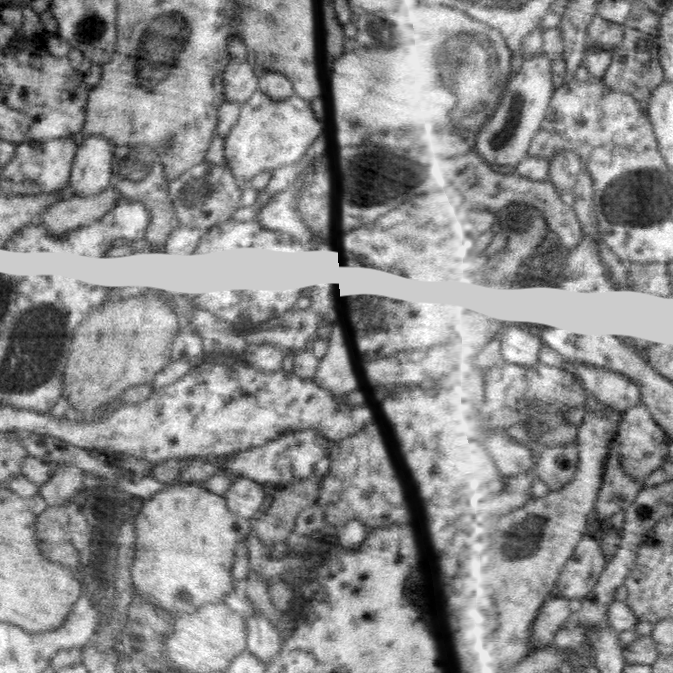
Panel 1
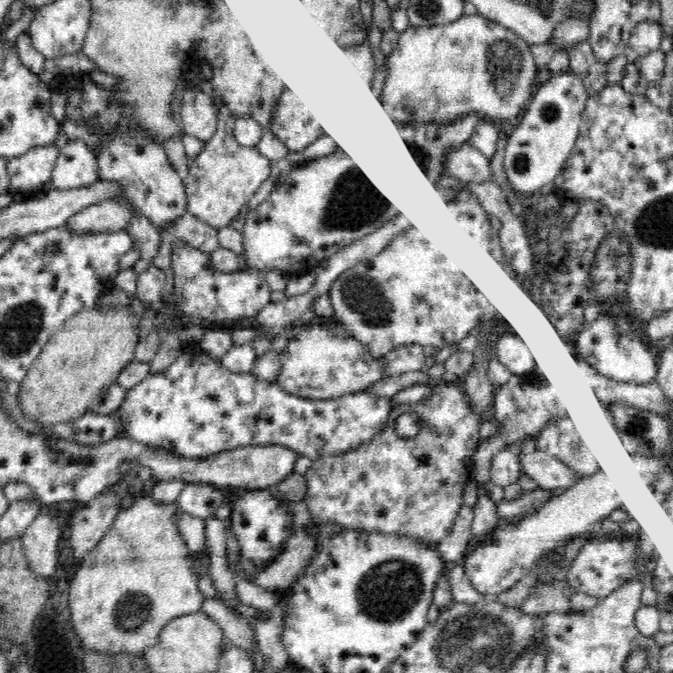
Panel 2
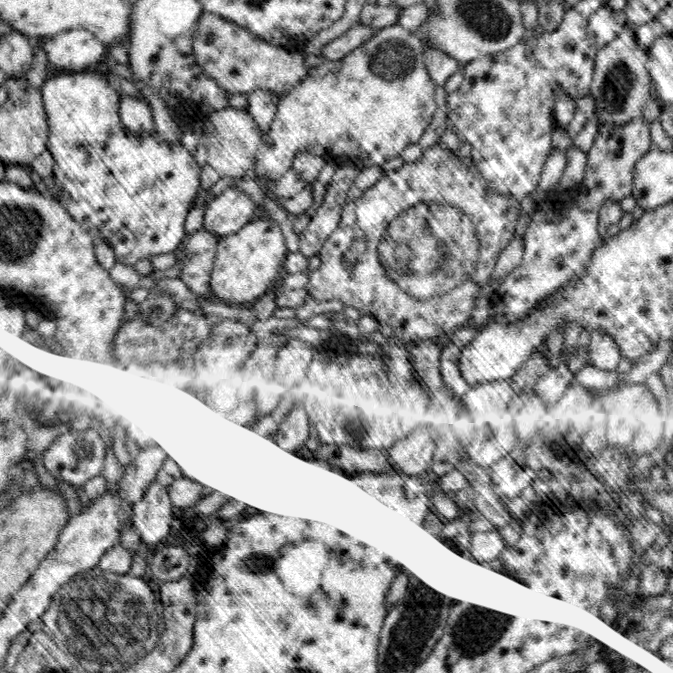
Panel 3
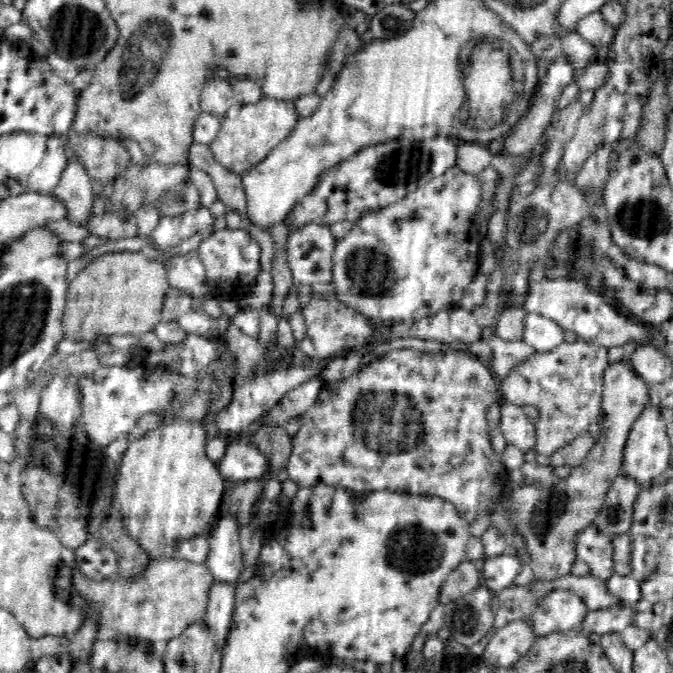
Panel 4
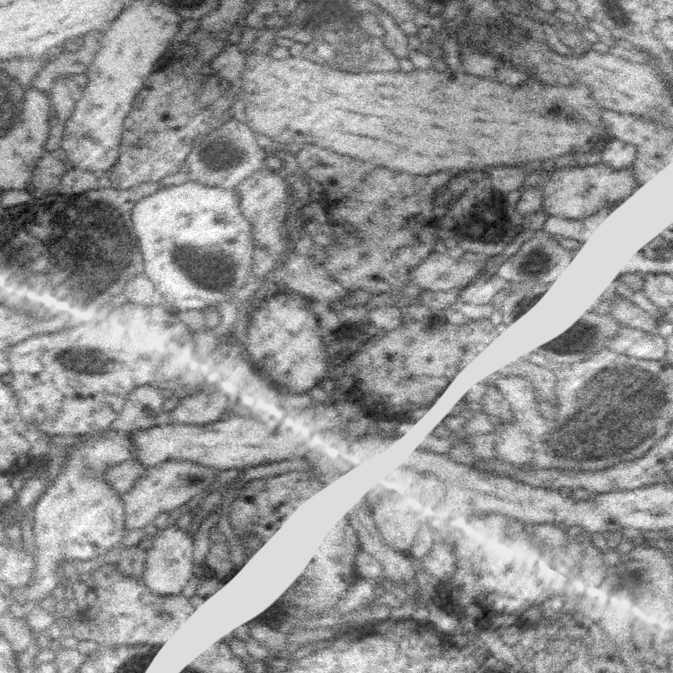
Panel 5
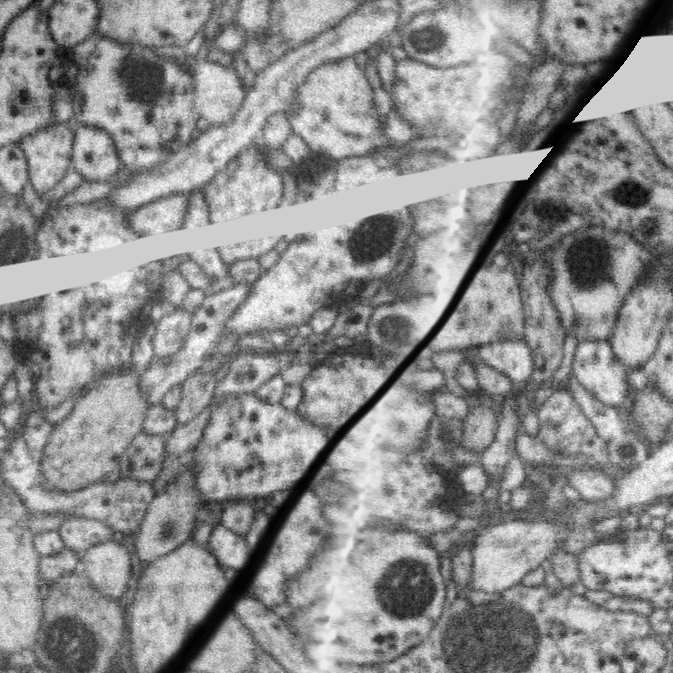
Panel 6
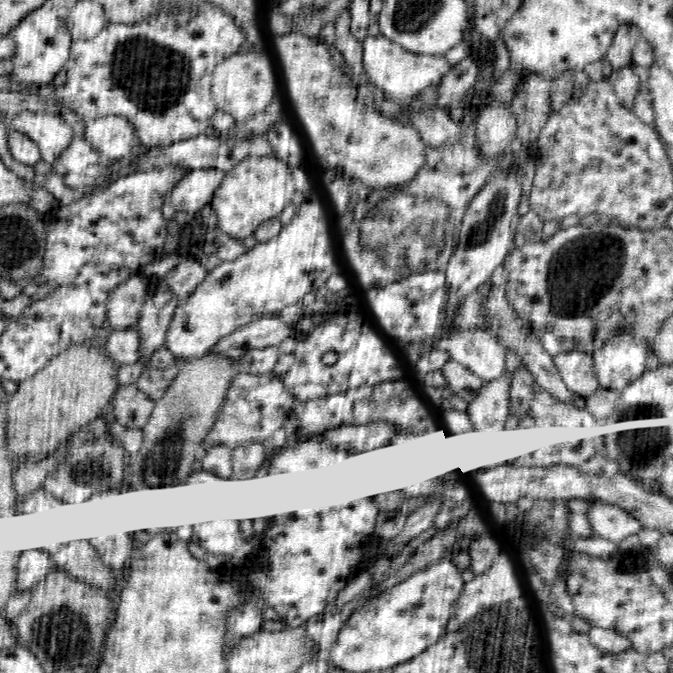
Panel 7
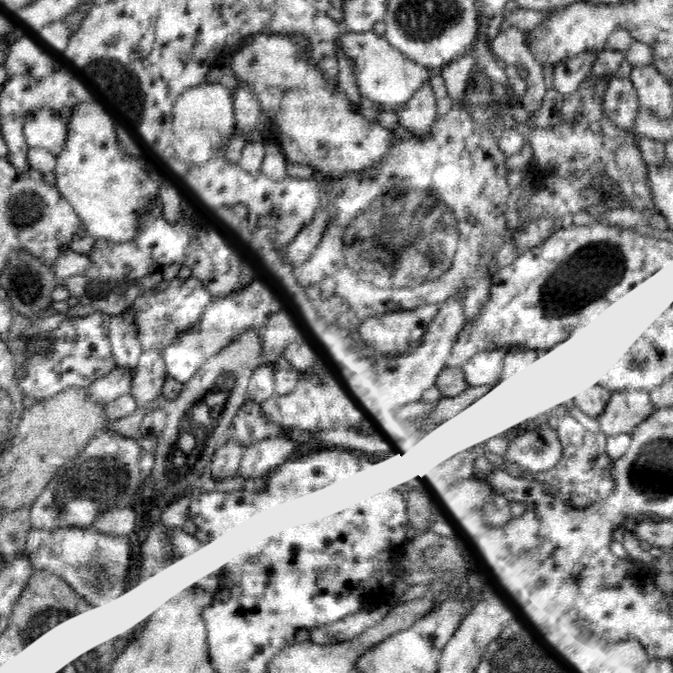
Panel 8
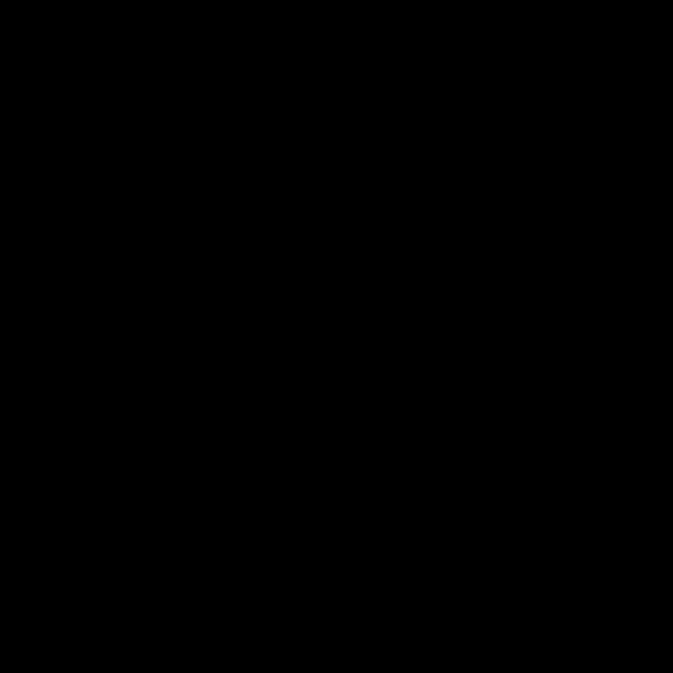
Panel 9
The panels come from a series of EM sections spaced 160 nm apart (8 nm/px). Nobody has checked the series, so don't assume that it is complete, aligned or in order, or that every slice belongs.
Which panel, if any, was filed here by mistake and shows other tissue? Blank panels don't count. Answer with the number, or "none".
5

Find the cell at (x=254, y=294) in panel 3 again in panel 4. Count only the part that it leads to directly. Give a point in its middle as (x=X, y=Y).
(x=249, y=134)

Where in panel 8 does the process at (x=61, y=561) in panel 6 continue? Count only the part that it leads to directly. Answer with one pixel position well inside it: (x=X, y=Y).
(x=12, y=582)

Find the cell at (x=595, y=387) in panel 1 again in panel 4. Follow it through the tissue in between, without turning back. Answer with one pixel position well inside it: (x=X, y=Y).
(x=651, y=363)

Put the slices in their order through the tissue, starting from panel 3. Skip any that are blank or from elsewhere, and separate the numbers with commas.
3, 8, 7, 6, 2, 1, 4

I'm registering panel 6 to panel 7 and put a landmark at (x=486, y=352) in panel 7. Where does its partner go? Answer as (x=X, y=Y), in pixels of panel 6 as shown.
(x=505, y=361)

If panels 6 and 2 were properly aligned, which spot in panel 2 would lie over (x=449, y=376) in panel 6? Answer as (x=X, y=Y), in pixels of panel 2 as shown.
(x=444, y=382)

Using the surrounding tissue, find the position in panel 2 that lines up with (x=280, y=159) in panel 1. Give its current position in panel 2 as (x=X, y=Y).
(x=239, y=187)

